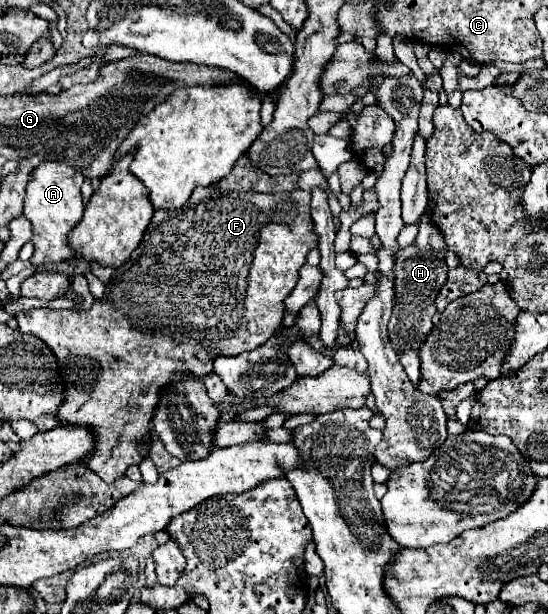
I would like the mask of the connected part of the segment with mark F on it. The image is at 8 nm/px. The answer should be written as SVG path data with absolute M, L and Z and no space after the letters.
M216 186L208 188L196 188L194 196L190 198L190 204L182 206L180 210L166 212L166 210L156 210L138 248L132 252L132 256L126 262L128 270L116 268L112 278L106 284L104 296L94 300L90 310L74 312L74 310L50 310L50 308L38 308L38 310L28 310L28 312L18 312L18 328L24 334L32 334L40 338L56 356L58 370L62 380L66 380L64 388L64 400L58 406L58 418L62 424L76 424L76 426L86 426L88 430L94 432L94 448L88 454L82 464L98 474L106 484L112 484L116 478L124 476L126 468L132 464L140 464L142 458L148 456L150 444L152 444L152 416L158 408L160 402L160 392L162 388L174 384L176 380L184 378L186 374L192 376L208 376L212 374L212 362L218 356L238 356L246 350L254 350L262 344L266 344L282 326L284 318L284 298L294 290L298 278L300 278L300 268L306 262L306 254L318 244L318 234L314 232L314 222L310 218L310 192L306 190L292 190L292 192L274 192L274 194L260 194L260 192L222 192Z

